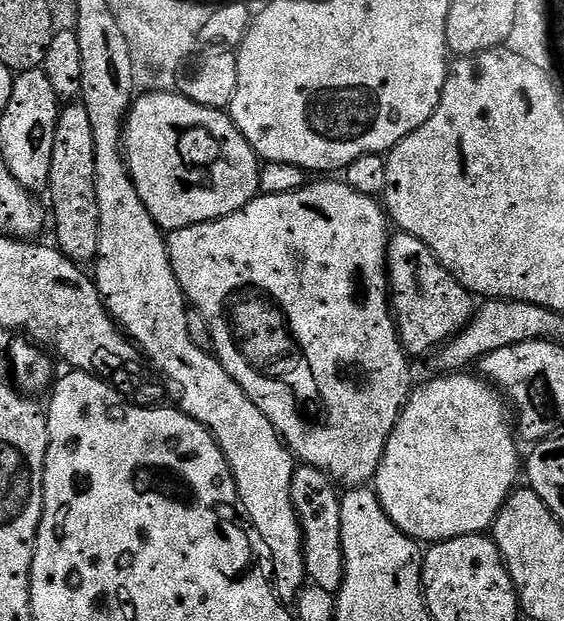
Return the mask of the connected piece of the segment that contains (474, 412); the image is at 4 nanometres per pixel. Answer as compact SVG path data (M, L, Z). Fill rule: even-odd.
M439 374L428 384L423 384L414 389L408 395L406 404L403 405L403 413L397 418L393 430L389 434L389 442L385 446L385 454L379 463L379 469L373 481L373 490L378 494L381 506L385 514L395 525L403 531L406 536L410 536L416 542L438 542L441 540L452 540L462 536L477 536L486 533L494 525L497 514L501 506L507 501L517 481L521 476L521 456L519 460L519 448L516 433L513 431L513 424L507 421L508 409L505 407L505 400L502 395L486 380L478 375L472 374Z

